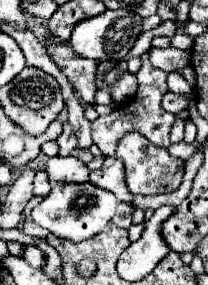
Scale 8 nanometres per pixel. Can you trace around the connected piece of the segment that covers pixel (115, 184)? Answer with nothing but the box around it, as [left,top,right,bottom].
[89,158,131,204]

